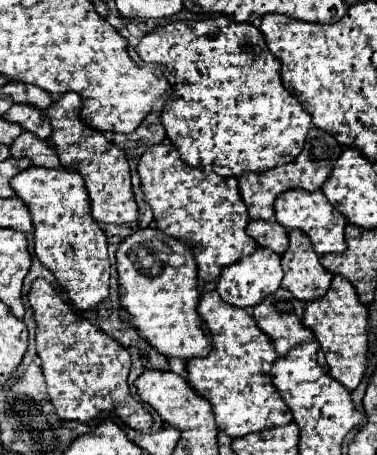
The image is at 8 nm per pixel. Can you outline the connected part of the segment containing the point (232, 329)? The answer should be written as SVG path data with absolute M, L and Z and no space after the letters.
M217 291L201 295L197 311L211 331L211 353L187 363L187 381L213 405L219 431L237 439L253 431L293 421L293 413L285 407L285 401L271 383L269 371L277 359L273 341L257 327L255 319L245 309L223 303Z

